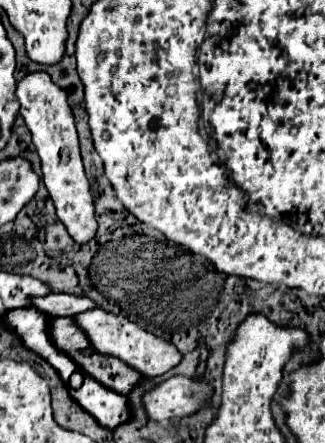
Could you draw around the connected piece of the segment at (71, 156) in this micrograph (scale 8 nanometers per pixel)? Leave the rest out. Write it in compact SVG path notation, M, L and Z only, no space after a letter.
M28 72L18 82L16 96L20 100L20 114L28 130L32 132L32 142L42 160L42 180L50 192L50 198L54 200L56 214L76 242L88 242L96 232L96 218L90 196L90 184L82 168L74 116L68 106L66 92L56 86L46 72Z

